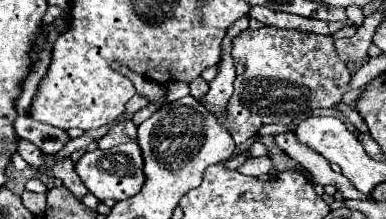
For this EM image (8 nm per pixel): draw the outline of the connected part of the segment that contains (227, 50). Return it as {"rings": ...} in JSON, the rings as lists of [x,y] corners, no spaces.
{"rings":[[[249,16],[239,18],[233,26],[229,26],[223,44],[221,44],[221,62],[219,62],[219,70],[217,76],[209,82],[209,92],[205,96],[205,108],[209,112],[213,112],[215,116],[219,116],[221,110],[225,110],[231,94],[233,94],[233,82],[235,82],[235,64],[233,64],[233,38],[235,34],[243,32],[245,28],[249,28]]]}

